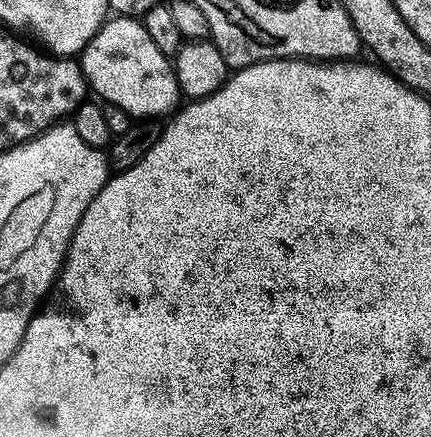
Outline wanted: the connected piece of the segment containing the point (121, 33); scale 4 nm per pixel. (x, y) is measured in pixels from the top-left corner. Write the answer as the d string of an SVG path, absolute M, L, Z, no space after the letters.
M115 16L107 20L82 50L81 65L83 74L87 77L88 87L94 93L96 90L104 103L121 107L132 119L159 120L164 117L162 114L170 115L180 105L179 81L175 79L172 59L165 57L161 48L157 48L157 44L149 40L149 32L145 32L138 17Z

